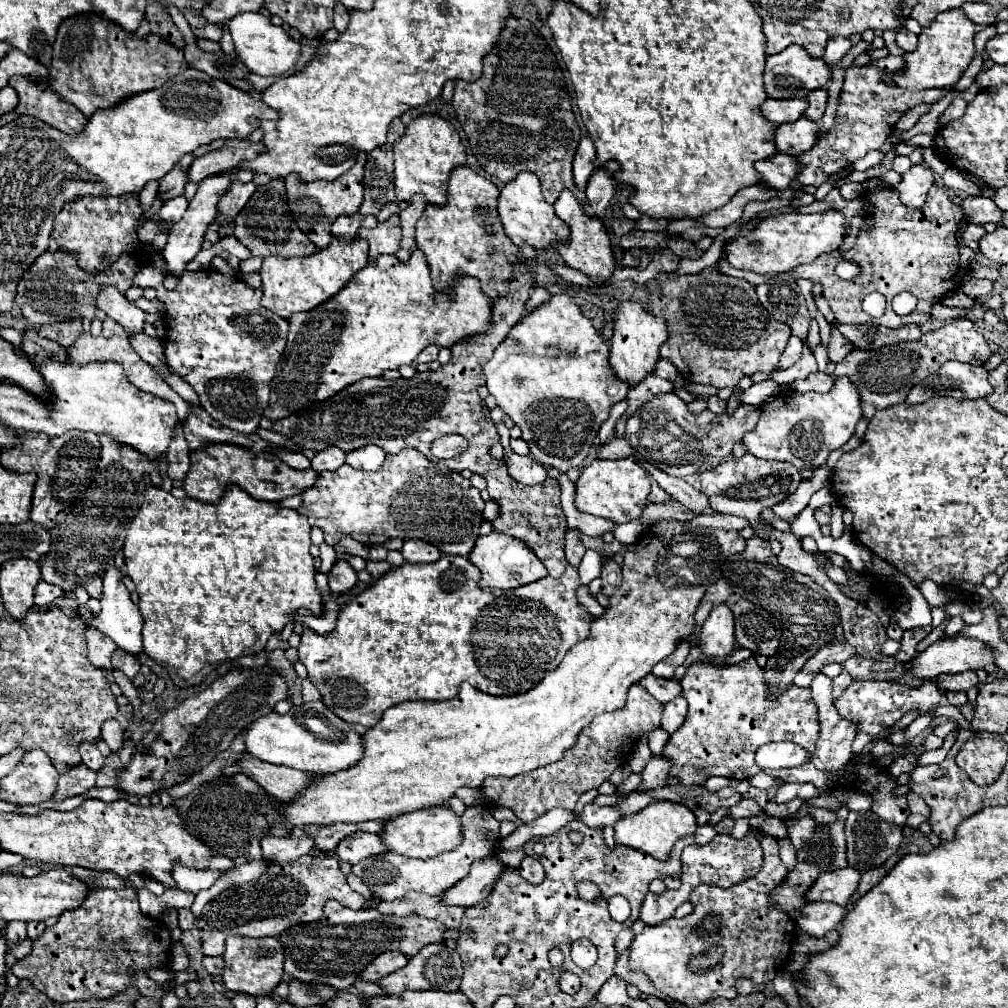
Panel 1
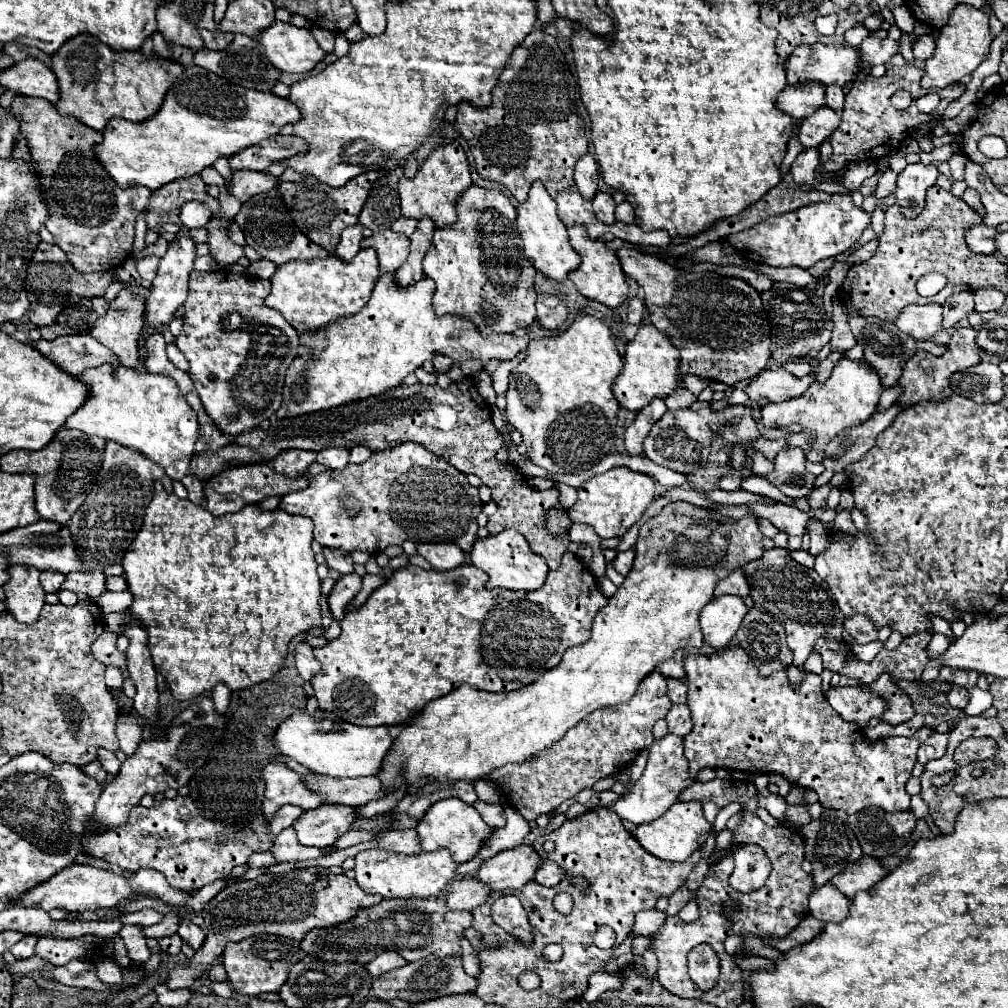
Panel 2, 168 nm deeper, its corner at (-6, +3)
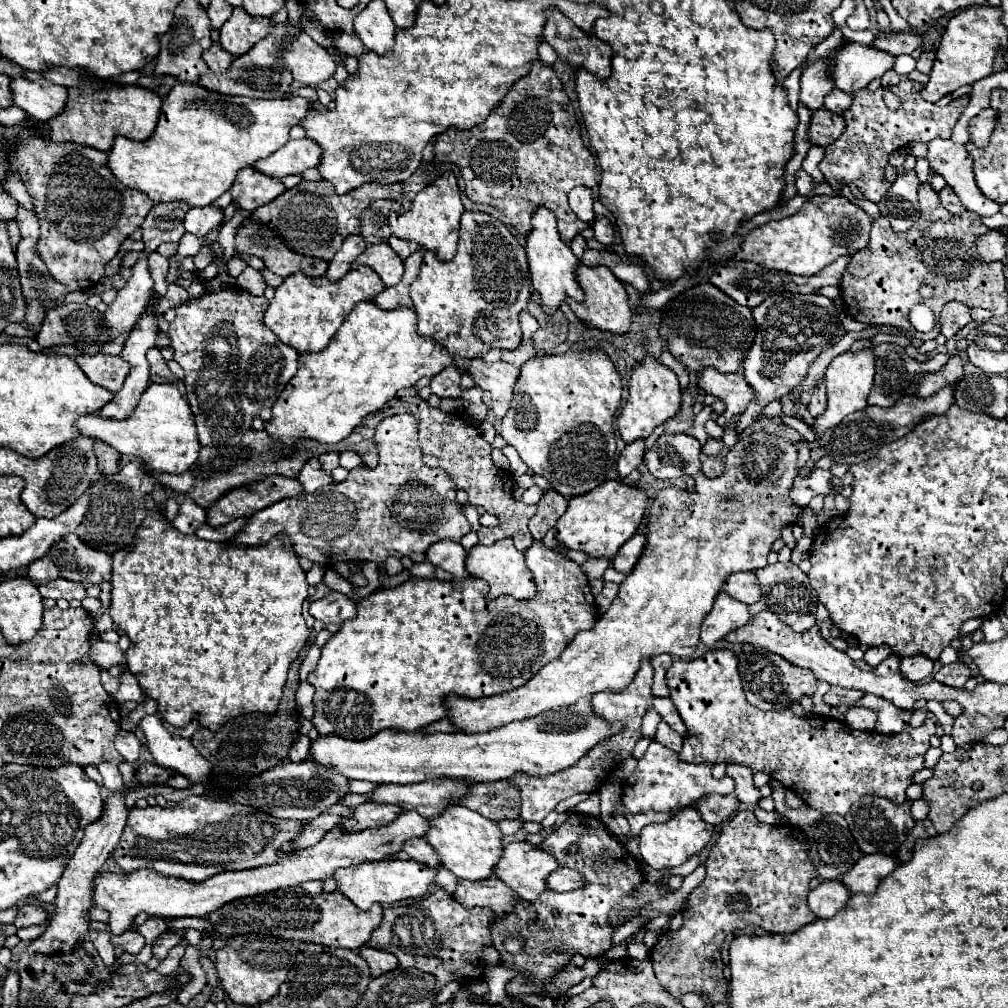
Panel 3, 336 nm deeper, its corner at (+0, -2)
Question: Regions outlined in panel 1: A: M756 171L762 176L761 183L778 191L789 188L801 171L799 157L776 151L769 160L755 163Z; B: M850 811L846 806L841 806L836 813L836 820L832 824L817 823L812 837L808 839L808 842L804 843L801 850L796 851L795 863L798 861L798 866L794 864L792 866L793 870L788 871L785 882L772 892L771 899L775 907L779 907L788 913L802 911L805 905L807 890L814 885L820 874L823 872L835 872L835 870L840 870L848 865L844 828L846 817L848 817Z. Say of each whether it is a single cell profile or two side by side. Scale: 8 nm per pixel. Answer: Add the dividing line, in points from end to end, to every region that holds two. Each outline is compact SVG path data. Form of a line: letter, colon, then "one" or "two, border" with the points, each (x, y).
A: one
B: one

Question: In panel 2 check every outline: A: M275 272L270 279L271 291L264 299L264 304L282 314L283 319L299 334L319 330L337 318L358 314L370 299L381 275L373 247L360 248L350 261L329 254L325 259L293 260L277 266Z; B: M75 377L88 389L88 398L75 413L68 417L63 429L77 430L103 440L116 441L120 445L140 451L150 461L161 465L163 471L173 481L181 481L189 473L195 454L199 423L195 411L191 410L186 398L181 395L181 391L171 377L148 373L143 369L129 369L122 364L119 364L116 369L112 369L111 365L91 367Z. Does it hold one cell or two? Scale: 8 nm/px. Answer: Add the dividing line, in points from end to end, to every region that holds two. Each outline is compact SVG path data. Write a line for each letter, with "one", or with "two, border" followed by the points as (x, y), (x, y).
A: one
B: one

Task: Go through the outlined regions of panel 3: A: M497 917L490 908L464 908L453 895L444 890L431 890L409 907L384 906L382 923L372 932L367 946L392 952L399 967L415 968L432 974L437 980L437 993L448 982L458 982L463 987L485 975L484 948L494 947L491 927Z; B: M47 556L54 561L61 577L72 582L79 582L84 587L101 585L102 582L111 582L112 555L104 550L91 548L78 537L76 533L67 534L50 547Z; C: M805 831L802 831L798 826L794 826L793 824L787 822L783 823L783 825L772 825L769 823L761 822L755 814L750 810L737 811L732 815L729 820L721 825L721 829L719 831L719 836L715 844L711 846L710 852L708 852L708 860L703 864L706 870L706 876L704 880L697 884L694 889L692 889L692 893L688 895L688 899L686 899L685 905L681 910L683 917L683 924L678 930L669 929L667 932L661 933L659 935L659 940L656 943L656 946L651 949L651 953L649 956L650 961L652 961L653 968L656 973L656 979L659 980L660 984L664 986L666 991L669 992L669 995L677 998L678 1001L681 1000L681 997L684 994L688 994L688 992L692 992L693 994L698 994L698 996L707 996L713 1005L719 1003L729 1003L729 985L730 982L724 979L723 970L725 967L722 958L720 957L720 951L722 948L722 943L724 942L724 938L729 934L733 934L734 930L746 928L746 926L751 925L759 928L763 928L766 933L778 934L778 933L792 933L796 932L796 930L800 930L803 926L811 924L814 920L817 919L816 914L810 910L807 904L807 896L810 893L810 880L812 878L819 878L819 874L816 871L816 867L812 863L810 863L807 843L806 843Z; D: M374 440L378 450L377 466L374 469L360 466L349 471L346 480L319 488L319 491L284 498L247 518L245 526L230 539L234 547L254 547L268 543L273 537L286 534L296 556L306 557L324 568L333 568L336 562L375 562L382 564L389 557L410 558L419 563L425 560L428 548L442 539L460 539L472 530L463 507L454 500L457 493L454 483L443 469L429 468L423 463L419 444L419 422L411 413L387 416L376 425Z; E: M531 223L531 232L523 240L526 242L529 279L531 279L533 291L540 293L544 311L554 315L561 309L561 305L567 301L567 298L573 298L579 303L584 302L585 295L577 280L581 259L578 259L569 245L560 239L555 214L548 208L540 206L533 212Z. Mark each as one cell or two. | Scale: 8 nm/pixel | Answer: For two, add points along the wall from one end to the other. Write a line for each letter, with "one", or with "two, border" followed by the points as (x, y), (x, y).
A: one
B: one
C: one
D: one
E: one

